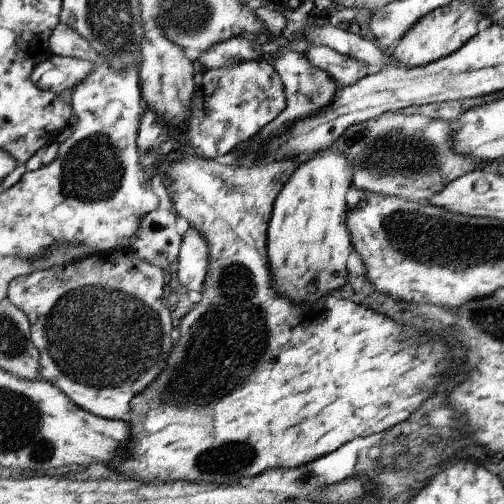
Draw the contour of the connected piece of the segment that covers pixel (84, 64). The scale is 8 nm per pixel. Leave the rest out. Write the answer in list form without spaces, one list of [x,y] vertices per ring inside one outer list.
[[[52,54],[36,65],[30,78],[44,91],[50,90],[58,95],[84,80],[92,66],[92,63],[82,59]]]

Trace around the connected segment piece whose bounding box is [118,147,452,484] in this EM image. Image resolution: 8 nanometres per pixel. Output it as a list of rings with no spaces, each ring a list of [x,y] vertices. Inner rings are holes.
[[[162,147],[157,151],[158,161],[152,168],[152,175],[160,174],[164,188],[172,202],[172,210],[178,215],[190,220],[191,225],[199,229],[210,245],[210,264],[207,270],[207,279],[204,281],[202,299],[196,303],[193,310],[182,319],[179,327],[180,340],[174,342],[171,354],[167,360],[167,367],[163,374],[145,388],[144,392],[135,396],[131,402],[131,414],[127,416],[131,424],[131,439],[125,449],[125,458],[119,467],[124,477],[138,476],[143,481],[152,478],[161,481],[187,480],[199,483],[234,483],[240,479],[262,475],[271,468],[296,468],[302,464],[308,465],[343,447],[355,438],[367,437],[376,432],[389,430],[402,420],[408,420],[412,412],[416,412],[424,400],[434,395],[436,386],[443,380],[445,370],[452,366],[452,355],[442,339],[434,340],[428,333],[412,323],[399,324],[392,318],[371,310],[368,305],[354,303],[350,299],[342,299],[336,294],[320,297],[315,303],[304,306],[296,305],[287,297],[279,295],[274,288],[274,274],[270,268],[267,255],[267,231],[270,227],[271,212],[274,210],[275,200],[284,184],[292,176],[292,172],[300,166],[296,157],[282,157],[273,162],[262,162],[254,166],[238,166],[224,160],[210,160],[195,158],[190,151],[180,152],[172,150],[165,153]],[[422,386],[429,390],[422,392]]]

